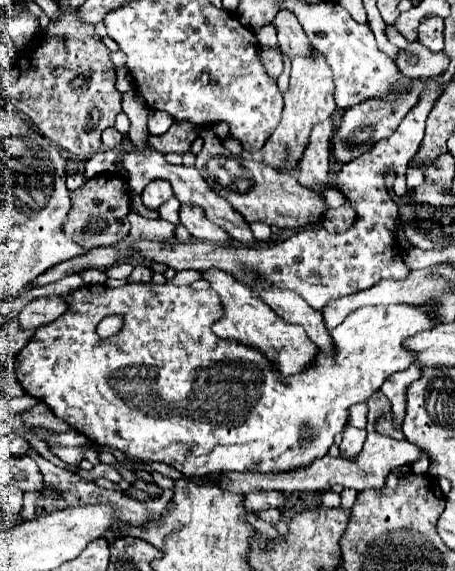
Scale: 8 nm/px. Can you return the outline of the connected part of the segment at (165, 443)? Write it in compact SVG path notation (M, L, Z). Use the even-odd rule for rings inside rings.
M166 282L162 286L158 284L124 284L120 288L108 288L102 284L92 284L92 286L82 286L80 290L64 296L68 302L68 312L62 314L60 318L56 318L54 322L40 326L34 334L34 338L26 344L26 348L18 354L16 358L16 378L18 382L24 386L24 390L38 398L40 402L48 404L52 408L52 412L68 422L76 432L84 434L90 438L92 444L106 444L112 446L120 452L124 452L128 458L138 460L138 462L164 462L174 466L176 470L180 470L184 476L208 476L208 474L220 474L220 472L232 472L232 468L236 468L238 472L292 472L298 468L306 468L310 466L316 458L326 456L328 448L334 442L334 436L338 432L342 432L342 428L348 422L348 408L352 404L358 402L366 402L376 390L380 390L382 382L398 372L398 370L406 370L414 360L412 356L408 356L408 352L404 352L404 348L400 348L400 344L408 338L414 336L416 332L422 332L424 328L430 328L432 324L438 324L430 312L422 310L422 308L410 308L406 304L398 304L398 306L362 306L358 310L354 310L352 314L348 314L348 318L338 324L334 330L330 330L330 338L334 348L330 352L326 350L318 350L316 358L312 360L312 364L308 364L302 372L294 374L294 376L282 376L272 362L268 362L268 358L256 348L248 346L248 344L240 344L234 340L224 340L218 338L212 332L212 324L220 318L220 306L218 306L218 296L214 290L194 290L192 286L174 286L172 282ZM110 314L122 314L124 316L124 328L120 334L102 340L96 334L96 326L104 316Z

